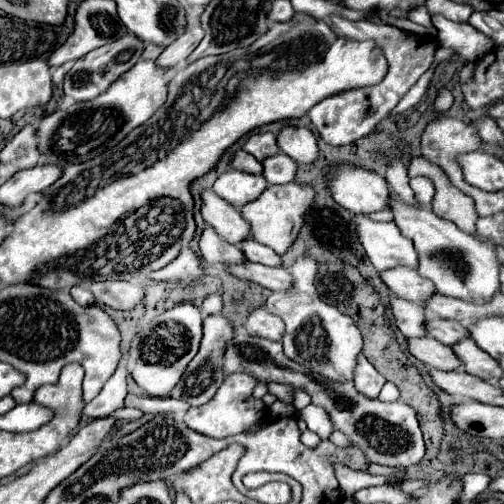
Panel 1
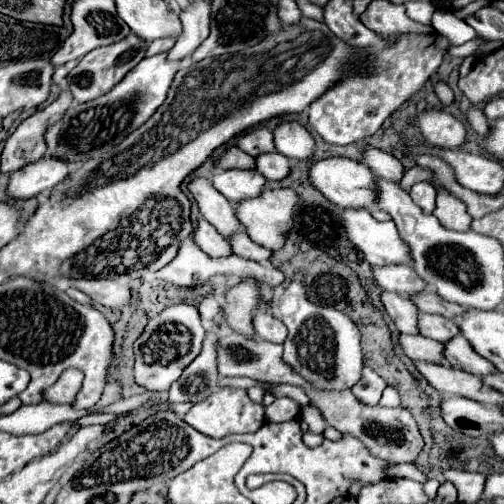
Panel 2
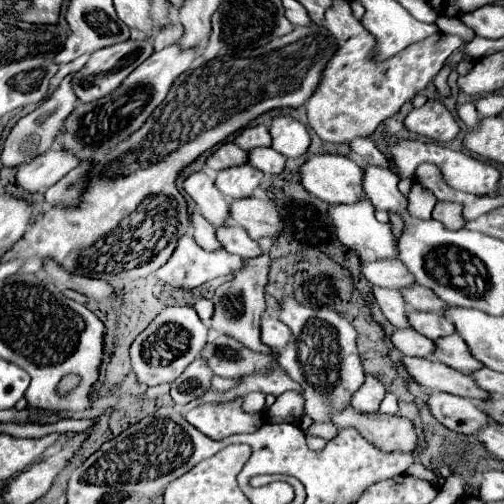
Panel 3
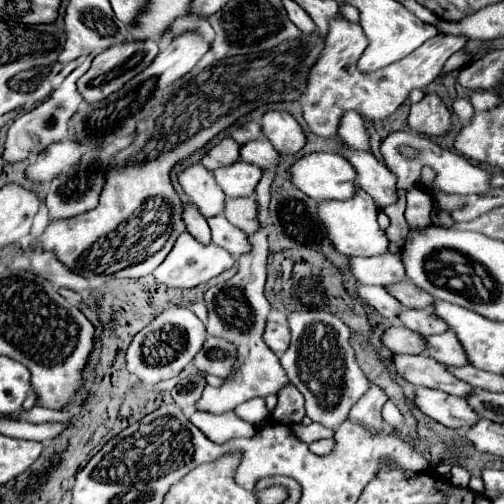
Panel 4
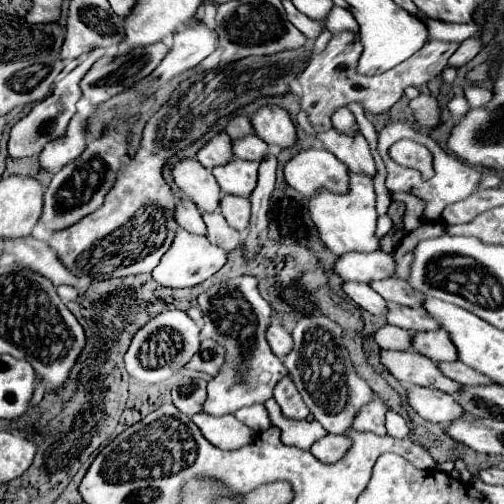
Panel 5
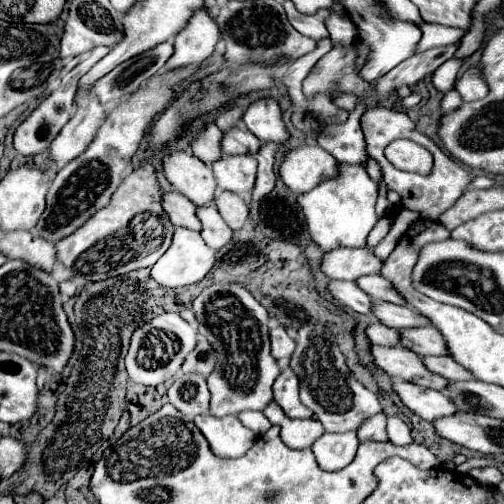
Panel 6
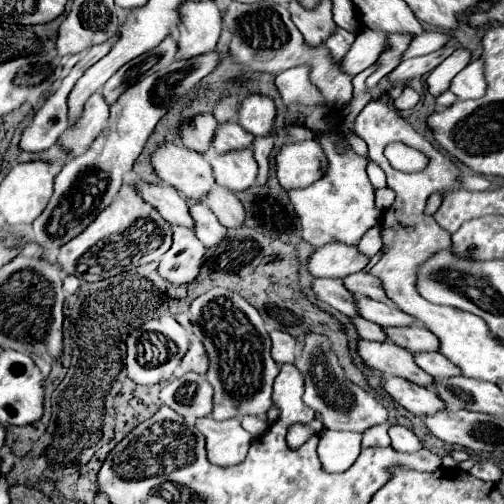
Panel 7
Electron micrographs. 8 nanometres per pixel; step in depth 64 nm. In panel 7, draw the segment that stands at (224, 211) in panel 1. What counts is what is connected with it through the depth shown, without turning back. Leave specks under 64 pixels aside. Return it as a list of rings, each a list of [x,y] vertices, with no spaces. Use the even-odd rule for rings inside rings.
[[[164,142],[152,152],[150,162],[156,174],[184,198],[200,200],[214,186],[212,166],[200,152],[186,146]]]

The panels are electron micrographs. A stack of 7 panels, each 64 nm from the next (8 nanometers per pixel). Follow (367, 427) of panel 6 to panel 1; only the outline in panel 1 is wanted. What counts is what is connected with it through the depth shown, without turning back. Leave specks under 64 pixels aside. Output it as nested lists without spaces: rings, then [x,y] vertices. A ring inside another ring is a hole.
[[[360,354],[358,366],[356,366],[356,376],[354,376],[354,386],[360,394],[364,394],[370,400],[376,400],[382,386],[384,386],[384,378],[376,372],[376,368]]]

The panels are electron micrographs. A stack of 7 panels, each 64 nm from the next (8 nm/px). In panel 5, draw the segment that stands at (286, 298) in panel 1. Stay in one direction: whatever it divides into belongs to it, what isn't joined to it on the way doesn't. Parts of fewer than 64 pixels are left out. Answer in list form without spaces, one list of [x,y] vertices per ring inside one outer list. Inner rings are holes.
[[[308,316],[298,320],[292,338],[294,348],[286,356],[284,366],[292,374],[298,392],[302,394],[314,420],[318,420],[326,432],[344,434],[352,428],[356,414],[374,400],[374,392],[352,368],[350,356],[342,346],[342,328],[324,316]]]

